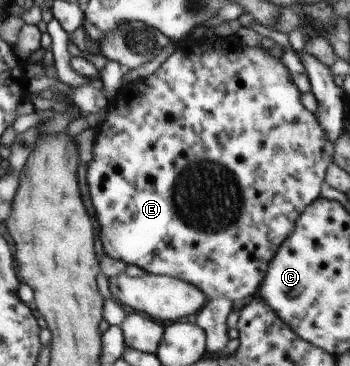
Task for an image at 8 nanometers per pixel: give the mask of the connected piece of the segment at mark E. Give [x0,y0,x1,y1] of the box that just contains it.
[87,38,334,306]

